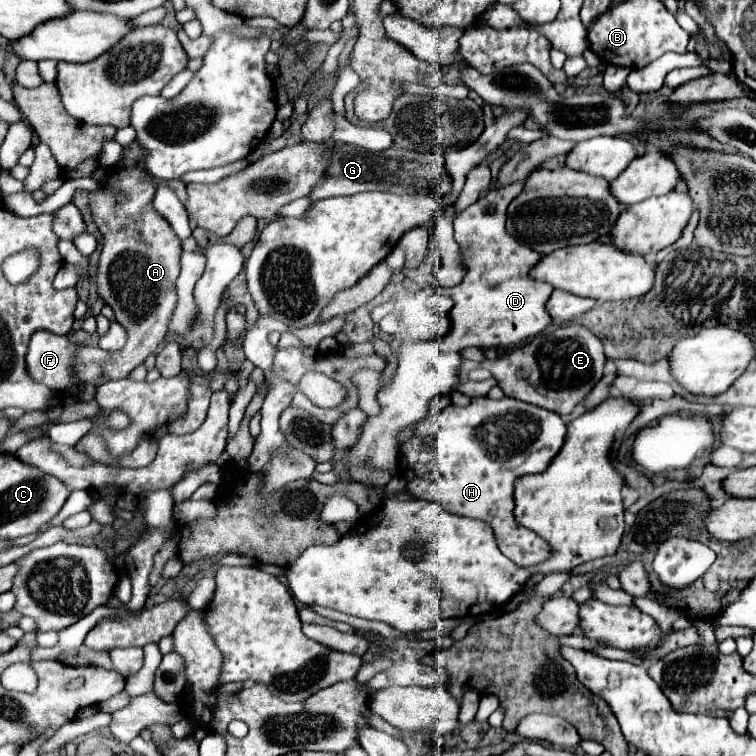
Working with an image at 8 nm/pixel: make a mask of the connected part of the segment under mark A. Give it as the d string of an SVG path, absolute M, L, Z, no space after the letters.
M134 141L128 147L124 147L116 167L112 167L108 171L116 173L118 181L104 183L104 189L90 191L90 195L88 195L92 219L104 239L100 261L98 261L98 271L96 271L96 287L98 287L98 295L104 299L104 303L110 305L112 311L116 313L116 321L120 321L120 325L126 327L128 341L118 351L102 351L102 349L86 347L86 345L80 347L78 355L76 355L76 377L78 377L76 383L82 383L82 385L90 385L90 383L94 385L102 375L108 375L110 379L124 379L132 369L136 369L140 363L144 363L144 359L152 351L156 351L158 345L162 343L166 329L168 329L170 315L176 307L174 285L176 285L176 277L178 277L182 241L178 239L178 235L174 233L170 223L160 213L156 213L152 207L156 183L150 181L150 173L144 163L144 149L140 147L140 143Z

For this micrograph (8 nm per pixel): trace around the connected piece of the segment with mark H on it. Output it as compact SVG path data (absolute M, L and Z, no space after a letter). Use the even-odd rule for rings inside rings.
M476 397L468 407L448 405L436 417L430 417L424 423L420 423L416 437L404 443L400 449L398 475L406 481L408 491L416 499L428 499L438 503L448 513L456 513L462 517L472 517L488 523L494 529L500 551L516 565L528 567L548 559L550 549L542 537L522 527L514 519L514 483L524 475L544 473L552 463L552 459L556 457L556 453L560 453L564 445L564 437L566 437L566 423L562 421L560 415L548 409L540 409L536 405L528 405L522 401L512 401L508 397L500 401L492 401L488 397ZM428 435L435 437L432 447L426 447L424 443L424 437Z

